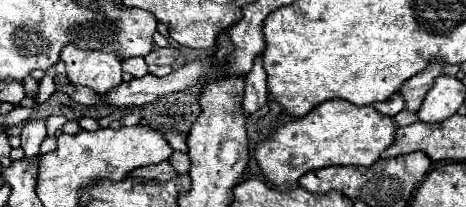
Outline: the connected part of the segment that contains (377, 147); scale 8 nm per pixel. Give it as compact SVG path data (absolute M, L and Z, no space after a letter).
M344 99L324 101L300 119L282 121L276 131L256 147L256 161L264 177L280 187L284 183L298 183L298 179L312 171L330 165L362 165L376 163L388 145L394 143L396 123L392 117L378 113L372 105L356 107Z

